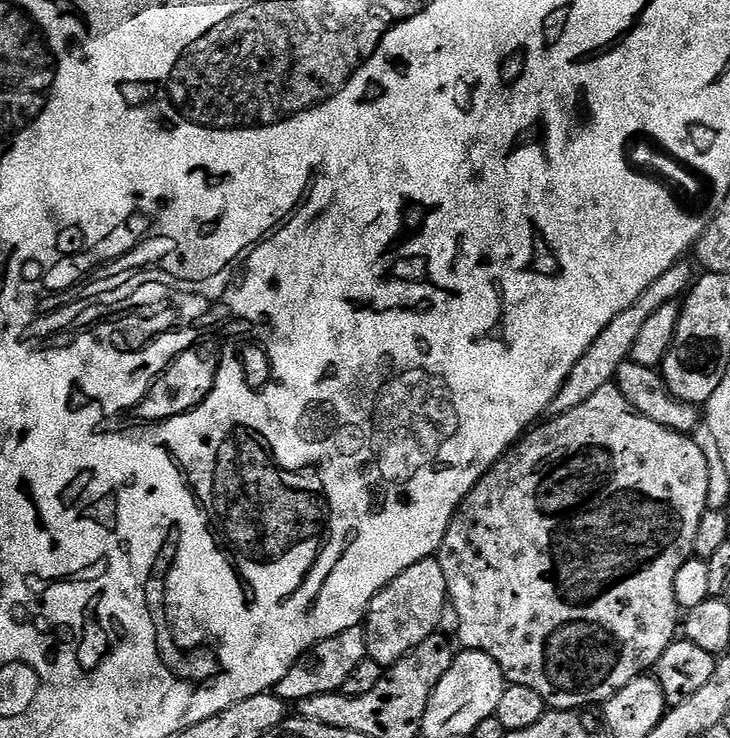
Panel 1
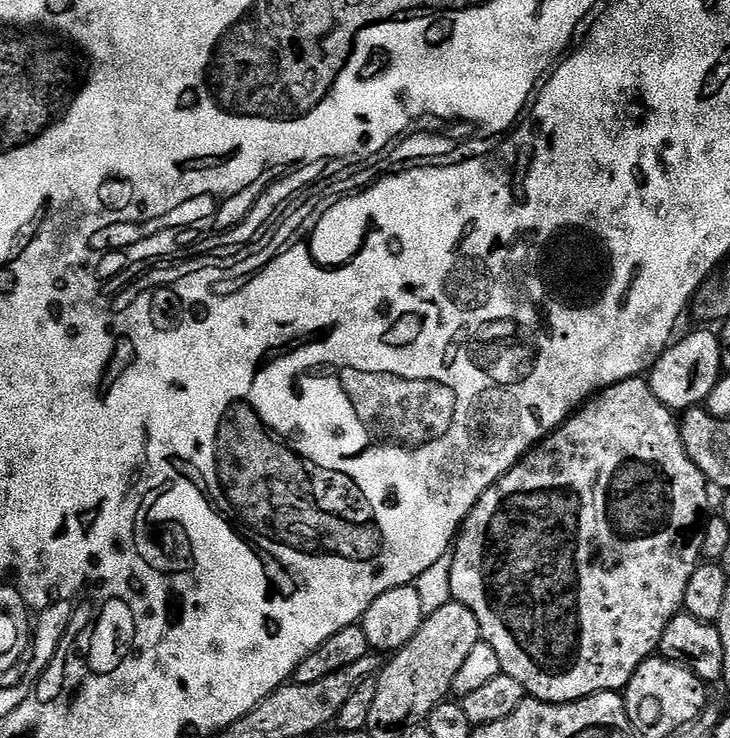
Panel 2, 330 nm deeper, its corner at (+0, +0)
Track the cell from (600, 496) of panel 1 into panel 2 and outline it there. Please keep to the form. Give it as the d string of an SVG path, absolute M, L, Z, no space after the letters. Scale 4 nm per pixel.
M637 378L611 384L609 388L603 389L599 394L591 397L583 407L573 412L560 427L555 428L549 436L544 437L536 447L528 449L521 456L519 462L505 476L498 478L495 484L489 486L486 494L482 494L482 498L478 498L478 502L470 510L468 517L464 519L464 523L454 541L454 547L451 549L450 590L452 591L452 599L455 603L474 610L474 618L478 618L478 626L480 627L483 643L490 645L494 650L494 654L498 654L501 673L516 679L517 682L522 682L525 693L531 699L545 700L547 704L568 704L571 700L581 700L587 696L594 695L595 692L620 692L630 682L634 670L638 670L638 666L642 666L642 662L649 659L659 649L662 630L666 630L666 626L683 609L684 595L686 594L686 585L690 582L690 574L694 574L694 570L702 562L700 554L702 538L704 537L704 525L702 521L705 519L706 509L708 508L708 503L706 502L706 490L708 486L709 482L702 474L702 470L698 470L698 466L694 466L694 462L690 462L690 458L682 446L680 425L677 417L671 409L663 405L655 397L654 390L651 389L649 381L644 378Z

